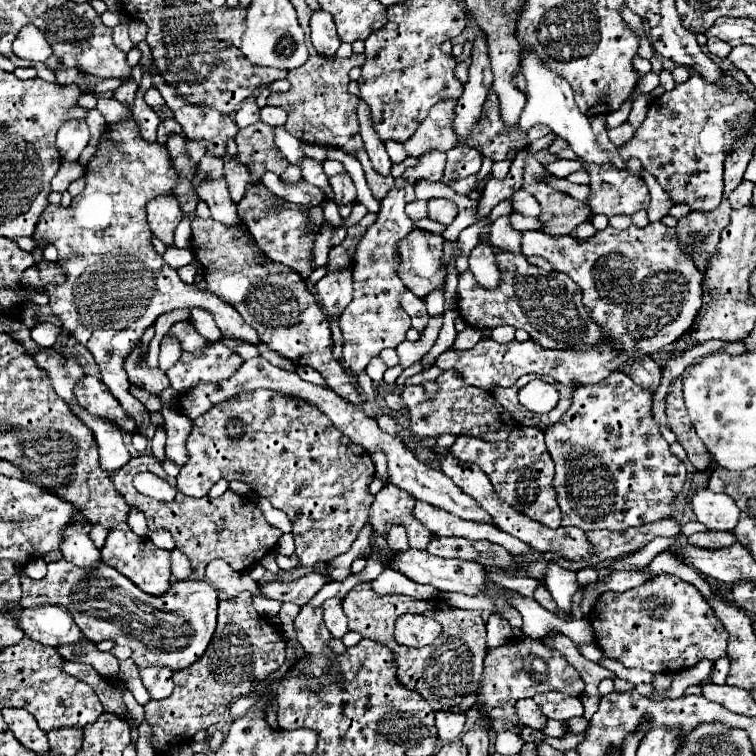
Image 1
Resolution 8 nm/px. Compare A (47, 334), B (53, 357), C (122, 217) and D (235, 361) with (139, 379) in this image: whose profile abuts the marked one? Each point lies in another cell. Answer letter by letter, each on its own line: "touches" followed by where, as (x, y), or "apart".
A: apart
B: apart
C: touches (124, 362)
D: touches (168, 378)

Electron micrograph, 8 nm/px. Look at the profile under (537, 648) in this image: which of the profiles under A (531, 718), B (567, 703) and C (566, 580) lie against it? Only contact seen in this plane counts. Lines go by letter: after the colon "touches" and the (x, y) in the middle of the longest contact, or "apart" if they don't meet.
A: touches (520, 720)
B: touches (556, 691)
C: apart

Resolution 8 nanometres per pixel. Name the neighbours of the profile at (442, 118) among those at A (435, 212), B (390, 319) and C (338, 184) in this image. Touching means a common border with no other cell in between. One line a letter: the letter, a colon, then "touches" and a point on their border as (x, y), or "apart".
A: apart
B: touches (432, 148)
C: apart

